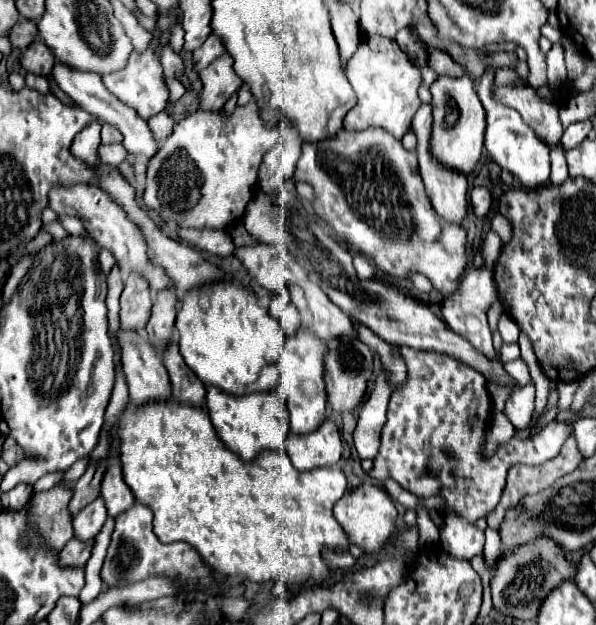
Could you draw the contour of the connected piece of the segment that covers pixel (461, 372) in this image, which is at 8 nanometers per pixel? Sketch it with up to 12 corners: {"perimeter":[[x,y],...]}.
{"perimeter":[[401,349],[369,477],[447,505],[441,547],[483,553],[477,519],[513,465],[553,459],[573,421],[485,457],[493,403],[455,357]]}

